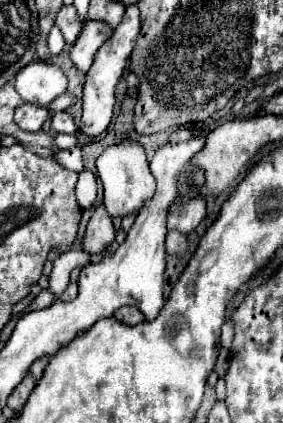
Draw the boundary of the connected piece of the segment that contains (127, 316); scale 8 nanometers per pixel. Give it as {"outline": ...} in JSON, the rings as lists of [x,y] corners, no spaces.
{"outline":[[[134,306],[118,308],[118,310],[114,312],[114,318],[120,320],[120,322],[124,322],[124,324],[130,324],[130,326],[136,326],[136,324],[144,322],[144,314],[142,314],[138,308],[134,308]]]}

